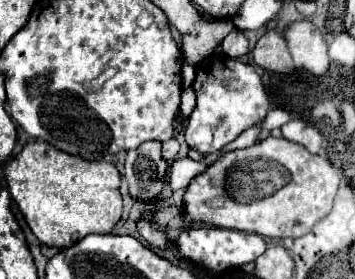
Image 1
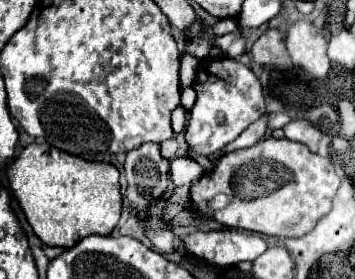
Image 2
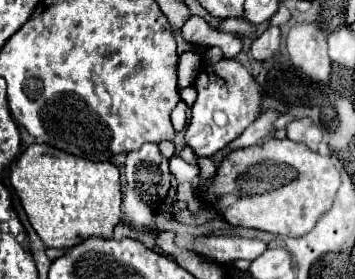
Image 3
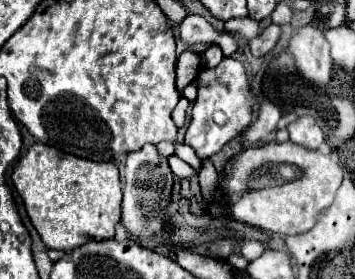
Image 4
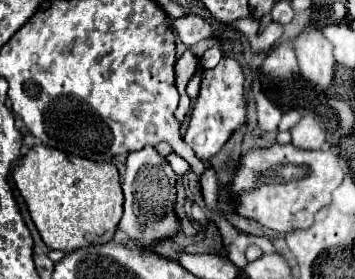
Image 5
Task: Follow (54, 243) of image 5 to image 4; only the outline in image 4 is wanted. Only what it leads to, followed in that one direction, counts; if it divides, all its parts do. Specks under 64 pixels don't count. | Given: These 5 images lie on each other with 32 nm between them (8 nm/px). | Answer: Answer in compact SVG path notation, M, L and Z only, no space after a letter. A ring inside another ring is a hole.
M34 144L14 166L12 182L48 248L68 252L88 240L114 238L122 214L122 188L118 168L112 162L92 162L74 154L62 154L46 144Z

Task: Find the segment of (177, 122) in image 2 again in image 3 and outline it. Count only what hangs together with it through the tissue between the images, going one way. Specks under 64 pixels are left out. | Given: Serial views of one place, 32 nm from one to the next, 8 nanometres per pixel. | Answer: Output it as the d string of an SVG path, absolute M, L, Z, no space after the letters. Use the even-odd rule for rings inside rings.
M182 100L182 102L178 102L178 106L172 110L172 124L174 124L174 128L180 132L182 128L184 128L184 124L186 124L186 110L188 110L188 106L186 106L186 102Z

